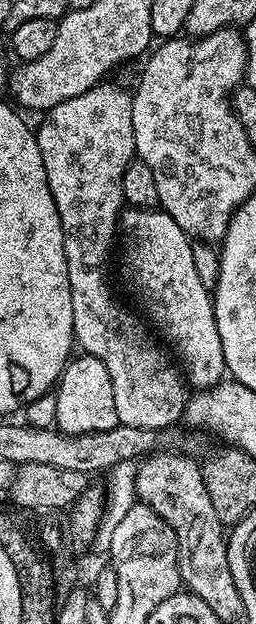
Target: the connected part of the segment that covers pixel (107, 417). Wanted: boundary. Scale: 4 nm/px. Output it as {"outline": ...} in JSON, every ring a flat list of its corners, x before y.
{"outline":[[80,353,68,361,54,393,57,396,55,426,64,434,105,432,119,425,117,404,113,404,113,380,109,380,105,364,92,354]]}

